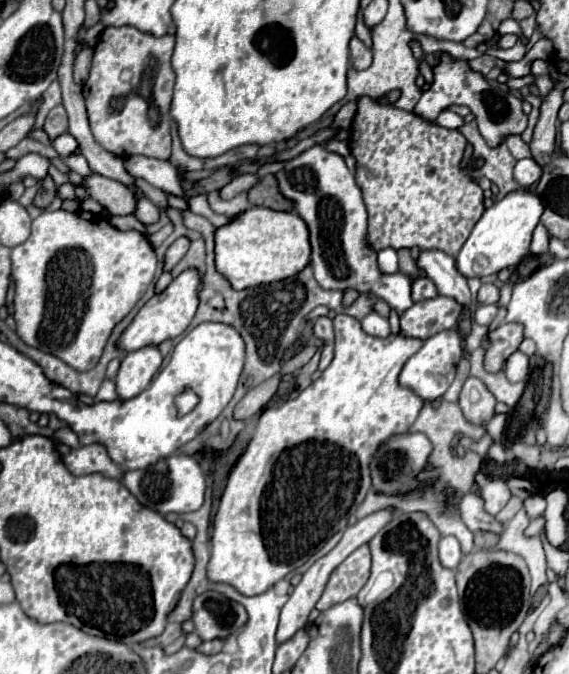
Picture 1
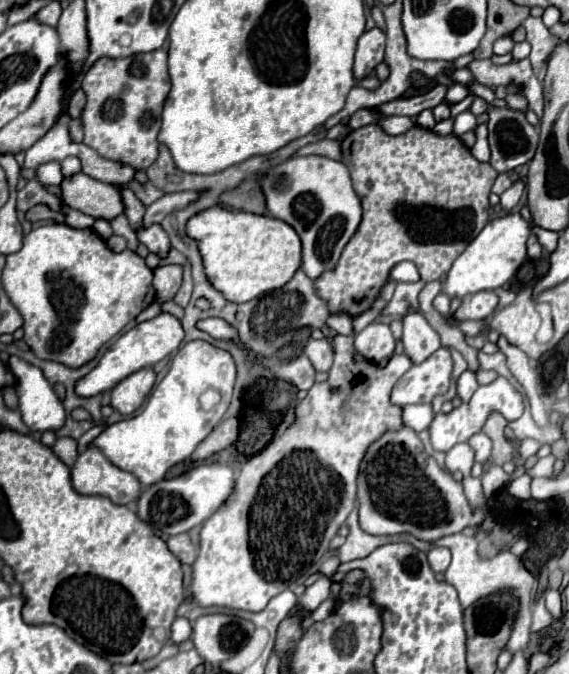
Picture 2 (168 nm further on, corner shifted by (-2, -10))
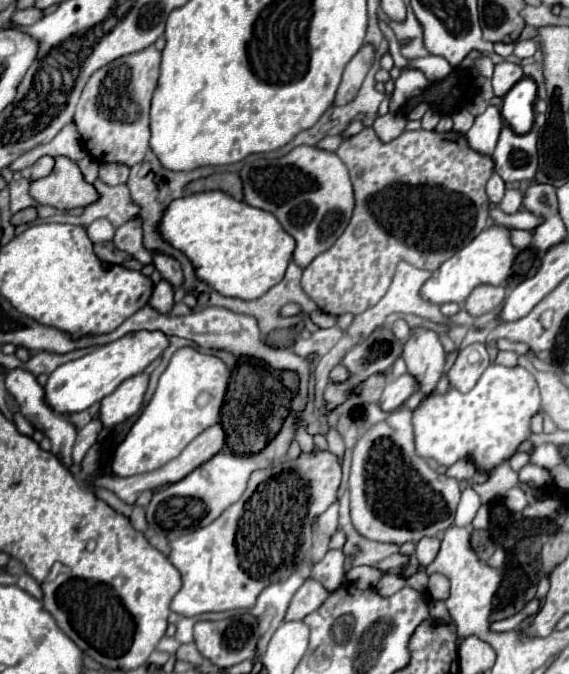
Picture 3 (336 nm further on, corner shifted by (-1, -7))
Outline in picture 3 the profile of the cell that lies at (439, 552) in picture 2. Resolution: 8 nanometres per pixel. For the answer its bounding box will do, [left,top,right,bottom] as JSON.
[416,538,440,566]

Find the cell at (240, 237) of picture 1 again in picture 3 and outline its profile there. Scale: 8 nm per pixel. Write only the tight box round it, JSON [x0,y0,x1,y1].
[158,190,294,300]

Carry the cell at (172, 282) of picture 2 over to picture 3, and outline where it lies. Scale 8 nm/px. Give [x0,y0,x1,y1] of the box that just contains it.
[148,280,174,314]

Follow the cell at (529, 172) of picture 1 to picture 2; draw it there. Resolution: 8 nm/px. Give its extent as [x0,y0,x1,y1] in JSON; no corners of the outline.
[500,179,525,211]

